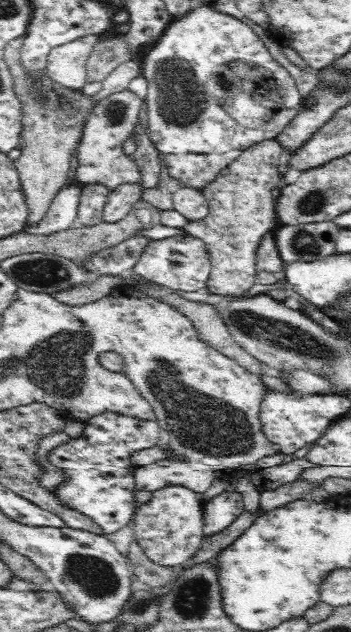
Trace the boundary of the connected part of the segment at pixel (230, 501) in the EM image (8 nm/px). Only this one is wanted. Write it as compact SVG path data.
M223 492L211 501L204 503L204 537L213 537L221 531L225 531L245 512L243 494Z

